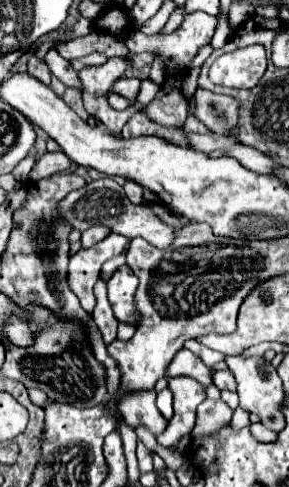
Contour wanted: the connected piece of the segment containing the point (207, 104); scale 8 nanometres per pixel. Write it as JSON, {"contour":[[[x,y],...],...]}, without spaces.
{"contour":[[[197,88],[193,114],[213,134],[231,138],[233,128],[237,126],[237,120],[239,120],[239,104],[233,96],[223,96],[223,94]]]}

